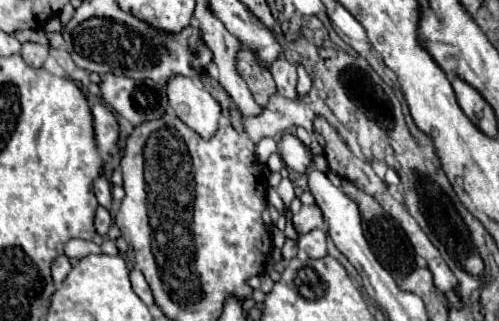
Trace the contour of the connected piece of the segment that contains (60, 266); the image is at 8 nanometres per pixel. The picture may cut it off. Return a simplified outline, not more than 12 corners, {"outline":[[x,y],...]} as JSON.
{"outline":[[66,255],[52,263],[54,283],[66,279],[72,269],[70,259]]}

